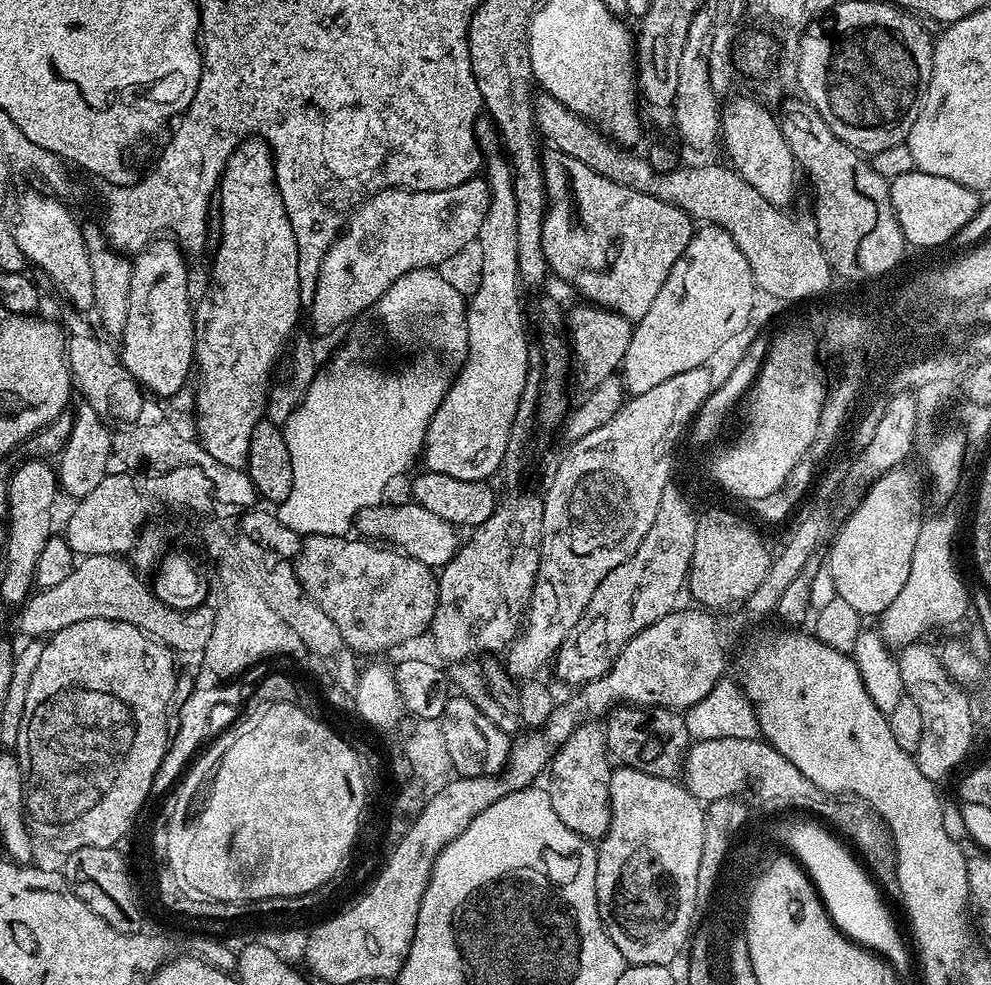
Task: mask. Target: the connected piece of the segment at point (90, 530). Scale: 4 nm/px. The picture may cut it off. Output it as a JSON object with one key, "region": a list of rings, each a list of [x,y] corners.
{"region":[[[127,473],[105,475],[93,493],[75,503],[75,510],[68,518],[64,537],[72,551],[78,556],[98,554],[123,555],[133,551],[146,523],[146,502],[136,497],[137,492],[129,485],[131,475]]]}

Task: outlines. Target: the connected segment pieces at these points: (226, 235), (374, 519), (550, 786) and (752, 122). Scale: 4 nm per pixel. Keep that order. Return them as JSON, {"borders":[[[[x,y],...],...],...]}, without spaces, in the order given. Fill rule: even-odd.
{"borders":[[[[259,138],[241,140],[234,151],[230,154],[228,165],[224,168],[224,174],[220,177],[218,185],[218,204],[220,200],[220,245],[216,248],[216,257],[212,260],[212,281],[208,284],[208,293],[205,294],[194,308],[194,417],[196,416],[196,432],[201,447],[205,448],[211,455],[228,467],[245,467],[248,460],[248,447],[253,447],[254,433],[257,424],[265,419],[265,408],[268,402],[270,381],[268,382],[268,371],[276,364],[280,351],[289,343],[293,335],[292,327],[296,324],[296,318],[300,314],[300,283],[298,282],[298,252],[296,250],[296,239],[292,223],[284,209],[284,203],[280,197],[280,191],[276,185],[276,165],[272,163],[272,149],[266,141]]],[[[381,502],[369,508],[363,508],[356,515],[354,528],[360,531],[357,533],[361,537],[372,542],[393,540],[392,544],[409,558],[424,563],[428,568],[439,570],[452,561],[452,555],[456,552],[458,547],[457,529],[450,521],[443,521],[442,518],[430,513],[417,502],[409,503],[400,504],[395,508],[392,504]]],[[[585,722],[576,728],[556,749],[556,755],[550,761],[546,787],[554,814],[558,814],[574,834],[589,842],[603,840],[612,821],[612,795],[608,789],[612,785],[612,770],[604,729],[596,722]]],[[[738,96],[723,105],[720,142],[721,145],[724,144],[731,167],[735,168],[743,180],[749,182],[766,202],[775,208],[785,209],[794,198],[797,163],[784,140],[777,117],[772,117],[771,112],[757,101],[757,97],[748,96]]]]}

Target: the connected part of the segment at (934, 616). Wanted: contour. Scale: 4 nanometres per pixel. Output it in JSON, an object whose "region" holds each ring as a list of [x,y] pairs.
{"region":[[[950,514],[927,517],[918,532],[917,545],[914,546],[913,561],[910,566],[910,575],[902,586],[902,591],[890,602],[878,617],[878,631],[886,645],[899,650],[906,645],[917,643],[930,628],[948,626],[960,621],[970,610],[970,592],[956,568],[952,550],[952,536],[956,530],[956,520]]]}

